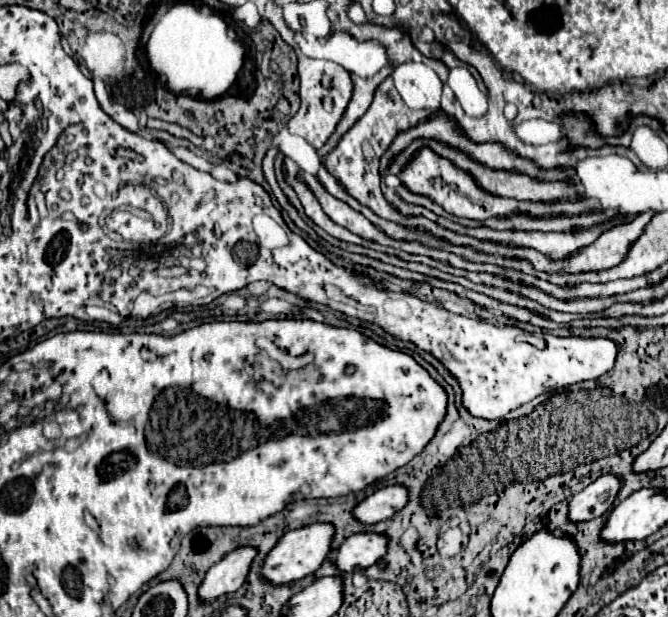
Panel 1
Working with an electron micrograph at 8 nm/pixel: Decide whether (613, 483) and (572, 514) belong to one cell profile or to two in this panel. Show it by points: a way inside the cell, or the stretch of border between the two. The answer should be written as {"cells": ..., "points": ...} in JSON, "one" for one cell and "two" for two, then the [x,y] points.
{"cells":"one","points":[[591,496]]}

